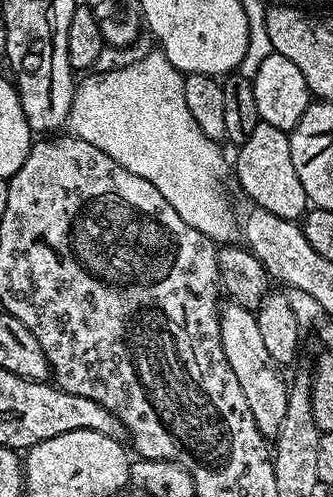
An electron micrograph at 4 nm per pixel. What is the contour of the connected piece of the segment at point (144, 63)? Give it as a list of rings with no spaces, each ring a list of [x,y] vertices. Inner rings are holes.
[[[154,51],[146,52],[137,63],[122,70],[93,71],[85,76],[89,75],[76,82],[67,122],[68,132],[91,143],[91,147],[99,147],[103,155],[111,155],[115,163],[127,167],[127,171],[139,175],[139,179],[147,179],[147,183],[152,183],[159,195],[163,195],[163,199],[167,199],[167,203],[171,203],[171,207],[175,207],[177,214],[191,223],[195,231],[203,231],[203,235],[215,243],[232,242],[238,236],[239,221],[236,216],[233,218],[233,209],[221,186],[225,177],[225,157],[221,154],[221,145],[200,130],[187,109],[182,73],[165,58],[164,53]]]

